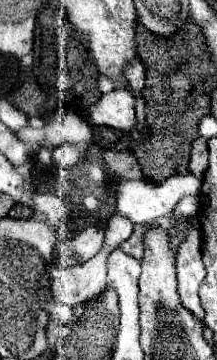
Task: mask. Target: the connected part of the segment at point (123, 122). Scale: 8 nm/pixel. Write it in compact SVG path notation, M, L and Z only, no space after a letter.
M116 89L102 95L100 101L88 109L86 121L92 125L106 125L120 131L134 129L134 95L124 89Z

